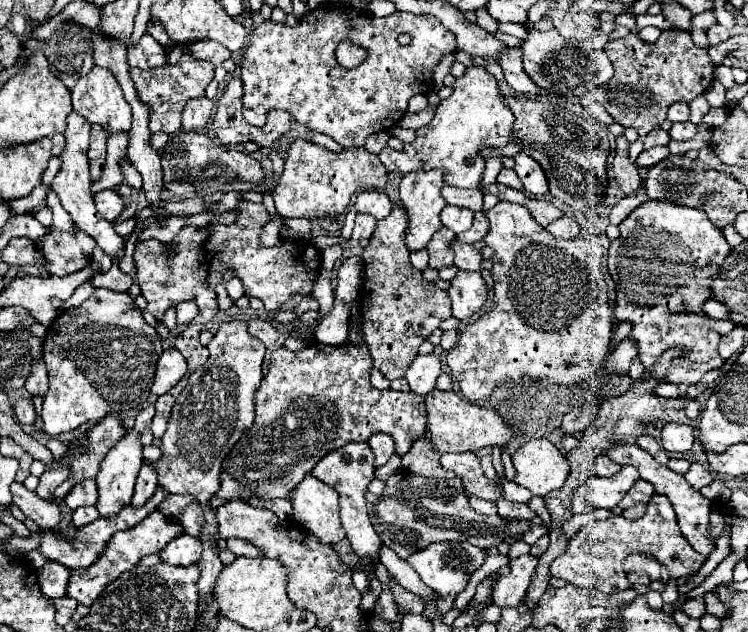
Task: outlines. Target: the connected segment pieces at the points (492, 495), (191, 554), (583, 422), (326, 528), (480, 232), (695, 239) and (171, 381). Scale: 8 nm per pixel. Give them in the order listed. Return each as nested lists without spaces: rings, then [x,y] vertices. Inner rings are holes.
[[[461,452],[461,454],[443,454],[441,466],[445,470],[455,472],[467,490],[469,496],[477,496],[489,502],[497,502],[501,498],[501,488],[497,482],[491,482],[479,464],[479,458],[473,452]]]
[[[181,534],[179,538],[171,540],[159,552],[161,562],[173,564],[173,566],[191,566],[199,562],[199,556],[201,556],[201,540],[187,534]]]
[[[581,406],[581,408],[575,408],[575,410],[571,410],[571,412],[563,418],[559,430],[561,430],[563,434],[583,432],[583,430],[589,426],[589,422],[595,418],[595,414],[597,414],[597,406]]]
[[[307,474],[305,480],[291,492],[293,518],[313,532],[323,544],[337,544],[345,538],[337,500],[339,496],[333,488]]]
[[[477,212],[473,226],[471,226],[467,232],[459,234],[457,240],[459,240],[459,242],[465,242],[465,244],[475,244],[475,242],[483,240],[483,236],[487,234],[487,230],[489,230],[489,220],[485,218],[483,212]]]
[[[667,200],[643,202],[619,224],[619,230],[621,236],[609,246],[609,268],[617,286],[615,316],[619,322],[633,322],[631,338],[637,340],[645,368],[653,368],[659,354],[671,346],[687,346],[691,350],[691,354],[675,358],[669,368],[669,382],[679,384],[681,396],[685,396],[687,388],[701,380],[705,372],[723,366],[717,354],[721,336],[715,330],[697,326],[669,330],[669,316],[677,312],[703,314],[701,306],[711,298],[711,278],[719,272],[731,246],[705,212]]]
[[[175,348],[163,350],[157,362],[157,374],[155,374],[151,392],[157,396],[169,392],[185,376],[185,372],[187,372],[187,362],[177,350]]]

